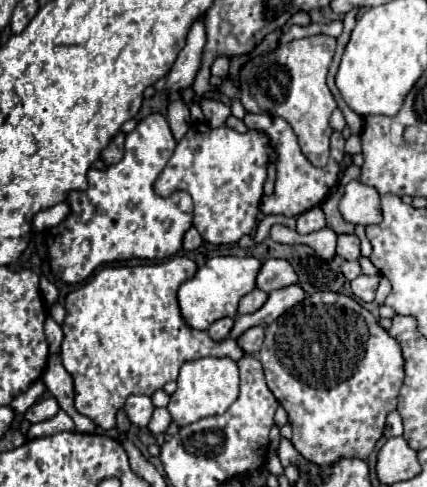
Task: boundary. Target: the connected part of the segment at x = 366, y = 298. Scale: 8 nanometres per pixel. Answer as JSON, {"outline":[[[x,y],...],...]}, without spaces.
{"outline":[[[357,276],[355,280],[351,280],[351,290],[353,294],[363,300],[363,302],[373,302],[375,300],[375,290],[379,286],[379,278],[381,276]]]}

